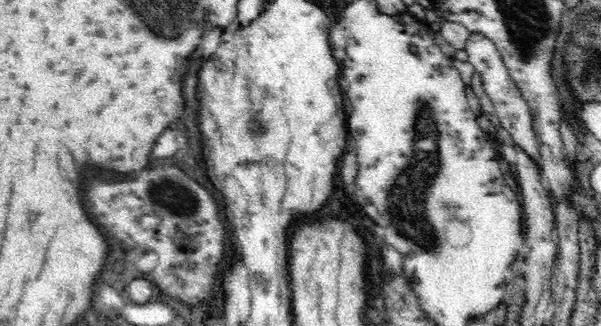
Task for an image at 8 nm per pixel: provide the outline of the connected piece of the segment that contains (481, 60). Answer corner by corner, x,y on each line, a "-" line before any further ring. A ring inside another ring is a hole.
471,33
464,50
467,52
468,62
474,66
475,72
481,75
485,93
493,102
494,112
492,118
496,122
500,122
501,126
510,132
515,144
519,145
535,161
538,168
541,168
538,163
538,158
540,157
538,142
533,132
529,107
521,97
519,88
509,76
509,71
503,64
503,59
501,59
501,54
499,54
497,47
487,36
483,36
480,33

